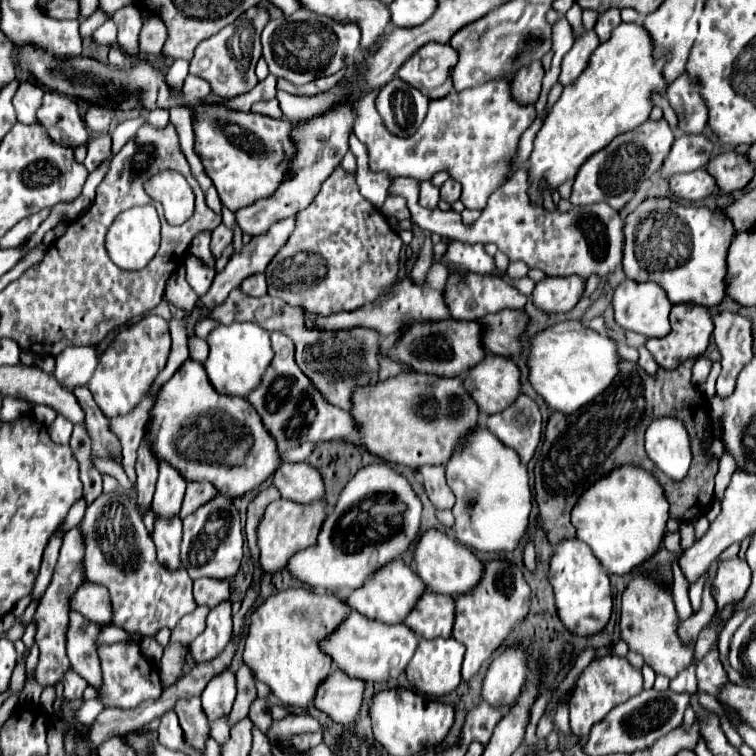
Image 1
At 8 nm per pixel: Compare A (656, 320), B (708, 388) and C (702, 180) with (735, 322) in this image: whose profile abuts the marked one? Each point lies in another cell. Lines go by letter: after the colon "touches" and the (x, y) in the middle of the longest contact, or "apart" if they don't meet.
A: apart
B: touches (717, 377)
C: apart

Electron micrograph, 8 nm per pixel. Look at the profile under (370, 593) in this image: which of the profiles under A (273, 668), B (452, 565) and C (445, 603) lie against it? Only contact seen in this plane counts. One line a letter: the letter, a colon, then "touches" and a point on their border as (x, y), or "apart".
A: touches (347, 603)
B: touches (420, 577)
C: touches (414, 605)

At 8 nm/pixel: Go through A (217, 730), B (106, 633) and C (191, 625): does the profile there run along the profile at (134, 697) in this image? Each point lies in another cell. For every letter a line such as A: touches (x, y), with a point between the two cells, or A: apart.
A: apart
B: touches (113, 642)
C: apart

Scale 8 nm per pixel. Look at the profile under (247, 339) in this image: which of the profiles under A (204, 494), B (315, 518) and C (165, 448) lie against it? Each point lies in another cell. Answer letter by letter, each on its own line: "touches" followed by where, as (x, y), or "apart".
A: apart
B: apart
C: touches (215, 388)

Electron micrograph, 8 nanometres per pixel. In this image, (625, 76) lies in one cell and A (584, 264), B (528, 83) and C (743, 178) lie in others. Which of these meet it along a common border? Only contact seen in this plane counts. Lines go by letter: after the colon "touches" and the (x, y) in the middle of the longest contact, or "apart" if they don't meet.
A: touches (527, 189)
B: apart
C: apart

